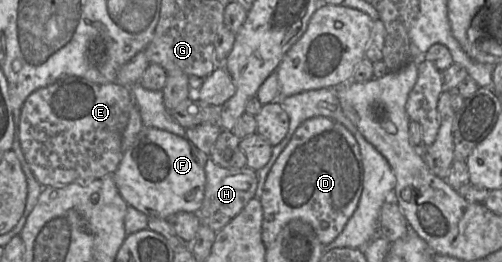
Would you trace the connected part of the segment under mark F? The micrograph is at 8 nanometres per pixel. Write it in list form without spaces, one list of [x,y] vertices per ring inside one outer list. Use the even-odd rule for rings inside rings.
[[[144,127],[134,143],[124,151],[113,177],[120,195],[129,206],[148,217],[168,219],[181,211],[198,213],[200,210],[205,192],[207,159],[208,156],[191,144],[188,139],[158,128]]]

